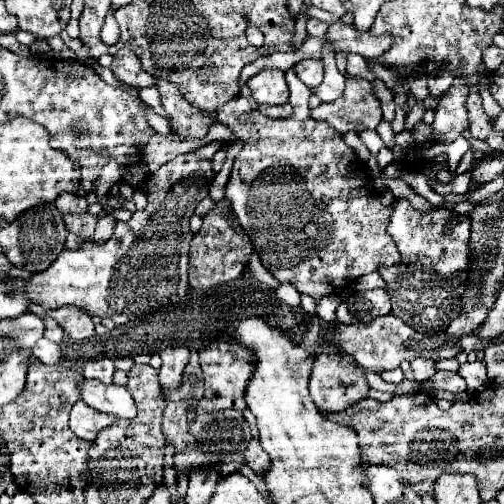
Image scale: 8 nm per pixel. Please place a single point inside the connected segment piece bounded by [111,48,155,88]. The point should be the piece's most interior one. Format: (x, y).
(126, 69)

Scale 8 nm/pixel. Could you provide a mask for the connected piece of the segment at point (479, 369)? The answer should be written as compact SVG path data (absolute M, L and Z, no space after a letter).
M484 360L466 362L460 365L458 373L465 380L468 390L473 394L482 392L489 383Z

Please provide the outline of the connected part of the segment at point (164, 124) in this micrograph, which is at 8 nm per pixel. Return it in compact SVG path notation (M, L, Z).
M147 110L147 120L149 120L149 124L151 124L151 128L155 132L159 132L161 136L171 136L171 126L169 126L169 122L163 116L155 114L153 110Z

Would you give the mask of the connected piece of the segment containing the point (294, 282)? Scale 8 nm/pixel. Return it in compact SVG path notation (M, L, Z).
M293 70L287 72L287 82L289 82L289 90L291 90L291 98L289 98L289 104L293 106L293 114L289 118L283 118L283 120L271 120L267 116L263 116L257 106L253 106L245 96L237 96L233 100L229 100L225 106L217 108L213 112L213 120L219 122L219 124L225 124L233 138L243 142L243 150L235 156L233 160L233 170L231 170L231 176L229 176L229 182L227 182L227 190L225 190L225 198L229 200L231 204L231 210L233 214L237 216L241 228L247 232L247 236L251 238L251 244L253 244L253 250L255 254L261 258L261 264L279 280L279 282L287 282L291 286L297 288L299 294L307 294L315 300L321 300L323 296L331 296L331 294L337 294L341 292L345 286L349 286L353 280L365 276L365 274L371 274L371 272L377 272L381 266L393 266L393 264L399 264L401 260L401 254L393 242L393 238L387 234L387 226L389 226L389 220L391 220L391 214L393 214L393 206L385 206L381 202L381 196L375 192L373 188L373 182L371 178L367 176L367 170L365 170L365 164L357 158L357 154L353 152L353 148L349 148L341 134L329 126L327 122L319 122L319 120L313 120L311 114L309 114L309 106L307 106L307 100L311 96L311 90L297 78L297 74L293 74Z

